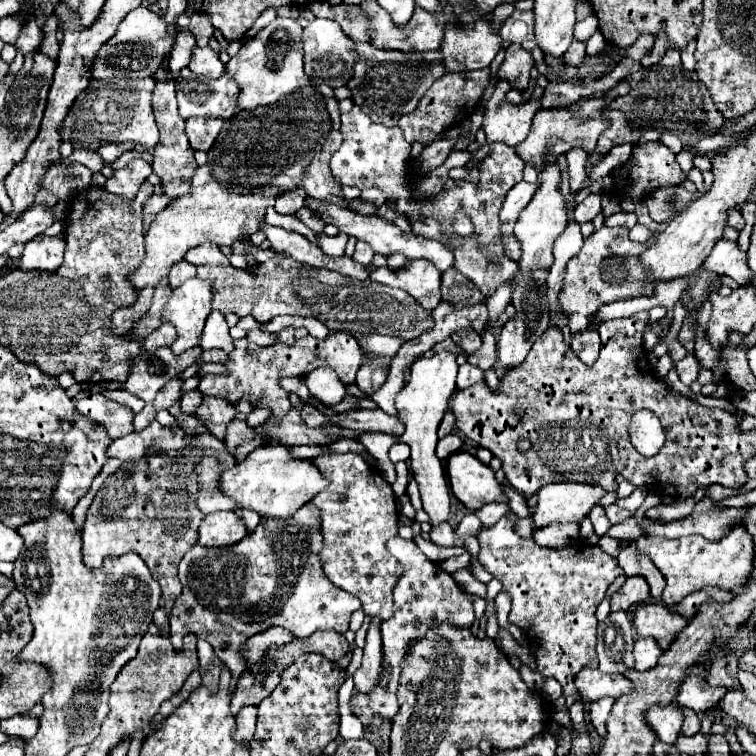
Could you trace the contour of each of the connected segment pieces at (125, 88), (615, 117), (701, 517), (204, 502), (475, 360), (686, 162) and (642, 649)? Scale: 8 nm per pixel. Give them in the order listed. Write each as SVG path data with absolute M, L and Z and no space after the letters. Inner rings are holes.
M118 79L116 81L90 81L88 89L84 89L76 103L72 105L68 117L62 125L64 141L70 141L74 149L90 149L98 151L98 147L106 143L126 143L132 141L142 145L144 149L156 147L160 133L156 127L154 111L152 111L152 93L156 89L156 81L148 79Z
M610 111L608 113L608 117L610 117L610 127L600 135L600 139L598 139L598 145L596 145L596 149L592 151L592 155L590 155L590 163L598 163L598 159L600 157L604 157L612 147L616 147L616 145L624 145L624 143L638 143L640 141L640 133L636 133L636 129L628 129L628 123L626 123L626 117L624 117L624 113L620 113L620 111Z
M710 499L698 501L694 513L682 521L654 523L646 519L644 533L662 537L682 537L682 535L702 535L710 541L724 537L736 523L744 523L746 509L720 509Z
M208 449L202 461L196 465L200 491L198 491L198 507L202 513L216 513L216 511L236 511L236 501L224 497L220 493L220 473L236 465L236 459L228 451L214 451Z
M484 331L482 339L484 339L482 347L474 355L468 355L466 361L470 365L476 365L478 369L486 371L486 369L490 369L494 365L494 343L496 343L496 339L494 339L494 335L490 331Z
M682 149L678 154L676 154L676 160L686 175L693 167L694 155L696 155L694 149Z
M652 637L638 639L634 645L634 671L648 671L658 663L662 649L656 645Z

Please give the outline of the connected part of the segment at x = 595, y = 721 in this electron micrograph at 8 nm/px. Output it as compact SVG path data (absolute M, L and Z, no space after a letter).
M604 697L604 699L598 699L598 701L590 703L592 725L596 727L596 731L598 731L600 737L606 737L606 719L608 719L608 713L610 713L612 705L614 705L612 697Z

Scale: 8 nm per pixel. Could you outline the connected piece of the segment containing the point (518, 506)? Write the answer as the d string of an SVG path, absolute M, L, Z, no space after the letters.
M502 484L502 489L504 489L504 494L508 497L508 505L510 509L519 517L525 518L530 516L530 511L527 508L526 500L523 496L516 492L508 484Z

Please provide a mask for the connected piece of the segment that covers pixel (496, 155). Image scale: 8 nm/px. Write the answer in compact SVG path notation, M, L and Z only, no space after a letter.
M490 143L488 157L480 161L480 189L490 189L498 197L506 197L506 193L522 181L522 169L524 161L516 157L514 147L508 147L506 143Z

